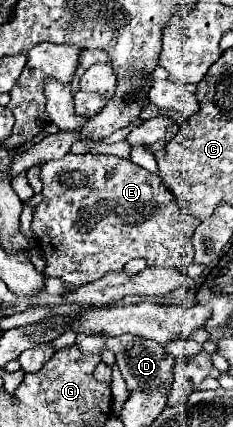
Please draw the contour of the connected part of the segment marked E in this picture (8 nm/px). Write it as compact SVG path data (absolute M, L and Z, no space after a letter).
M66 154L60 160L52 160L44 163L41 166L39 174L43 183L43 200L41 204L37 206L35 210L35 216L33 216L33 222L31 222L31 228L37 236L37 242L39 242L39 248L47 260L47 268L45 268L45 274L47 276L57 276L61 280L65 280L69 286L67 290L71 288L77 288L81 284L87 284L87 282L93 282L97 278L101 278L103 274L107 272L115 272L115 270L123 270L123 266L133 260L133 258L145 258L147 260L147 266L161 266L161 268L177 268L177 270L183 270L187 268L191 262L193 262L193 246L191 246L191 236L193 236L193 230L197 228L199 220L195 216L191 216L185 208L179 206L177 198L173 198L173 192L169 192L165 188L165 184L161 182L159 176L143 170L141 166L133 164L131 160L125 160L125 158L119 158L119 156L103 156L103 154Z

